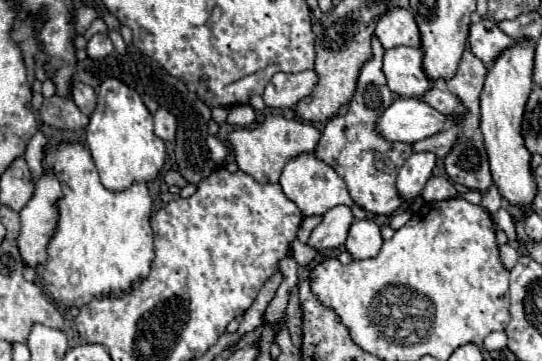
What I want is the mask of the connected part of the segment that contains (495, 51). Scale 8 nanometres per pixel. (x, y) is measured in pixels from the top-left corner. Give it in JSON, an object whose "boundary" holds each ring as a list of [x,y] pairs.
{"boundary":[[[477,20],[471,24],[469,30],[469,46],[473,54],[491,66],[507,48],[515,46],[517,42],[503,34],[493,20]]]}

